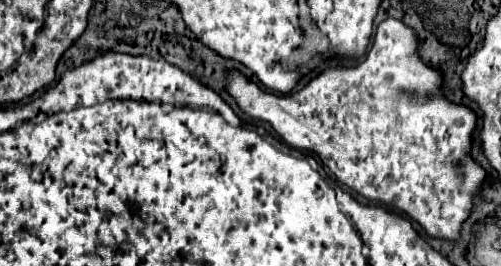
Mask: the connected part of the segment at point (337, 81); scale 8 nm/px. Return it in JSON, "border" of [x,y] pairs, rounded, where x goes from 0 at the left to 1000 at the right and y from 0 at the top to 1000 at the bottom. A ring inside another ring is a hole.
{"border":[[[768,71],[752,102],[741,192],[735,192],[725,222],[729,226],[721,244],[705,259],[677,252],[649,267],[645,282],[629,289],[609,335],[585,350],[581,365],[541,357],[517,335],[509,312],[493,305],[477,267],[457,267],[453,342],[493,432],[537,455],[573,545],[601,568],[613,560],[633,575],[659,650],[697,711],[713,718],[737,756],[776,763],[780,786],[800,793],[824,831],[832,831],[860,891],[880,891],[896,906],[912,898],[924,831],[940,801],[940,748],[948,726],[956,726],[960,688],[968,673],[968,643],[936,590],[936,508],[948,485],[952,432],[936,402],[908,395],[888,372],[880,327],[880,274],[844,244],[832,207],[832,139],[824,109],[808,102],[792,71]],[[481,297],[489,297],[489,327],[481,327],[477,342]]]}

